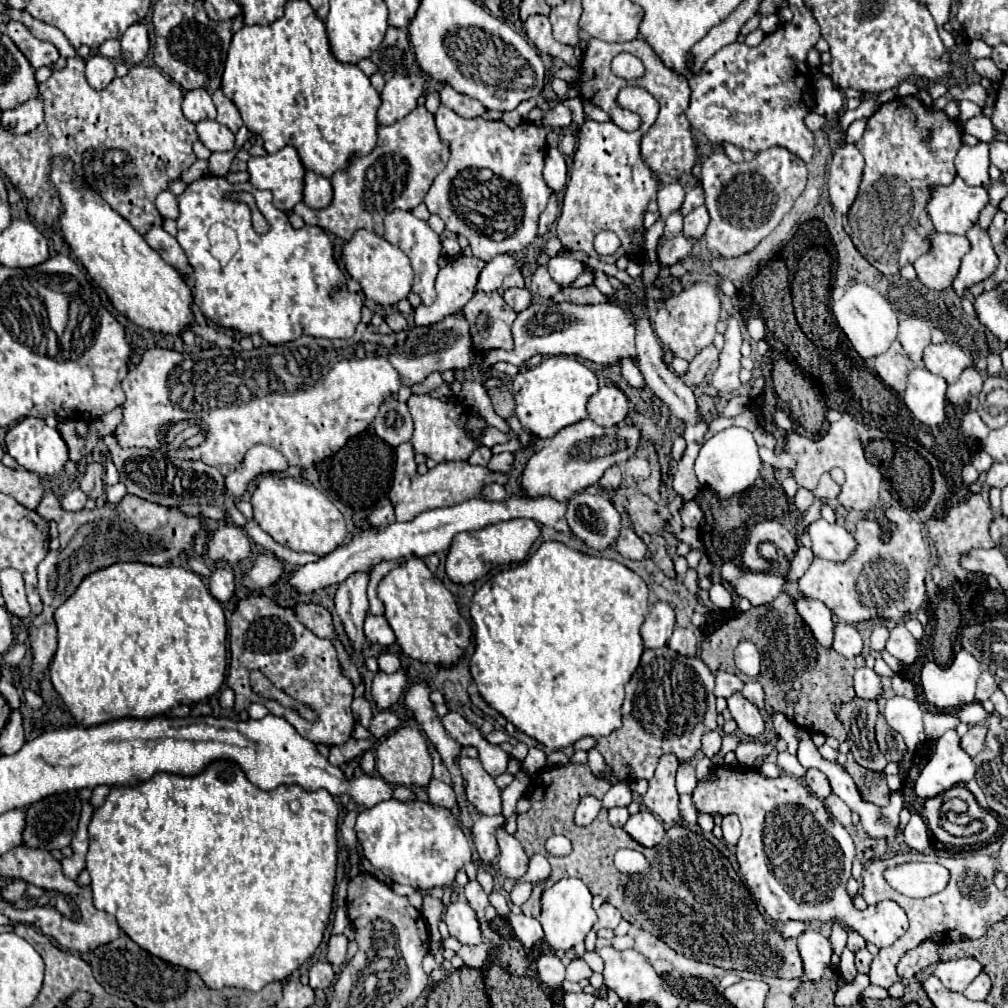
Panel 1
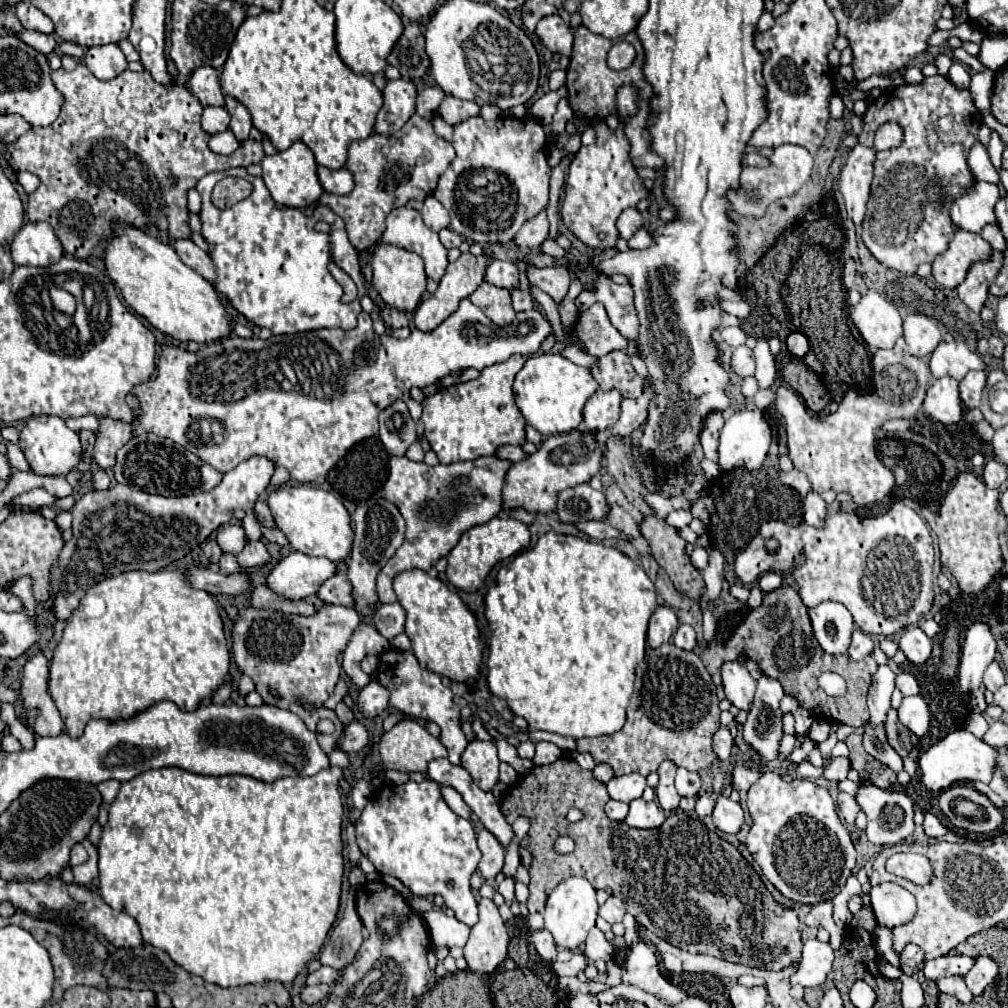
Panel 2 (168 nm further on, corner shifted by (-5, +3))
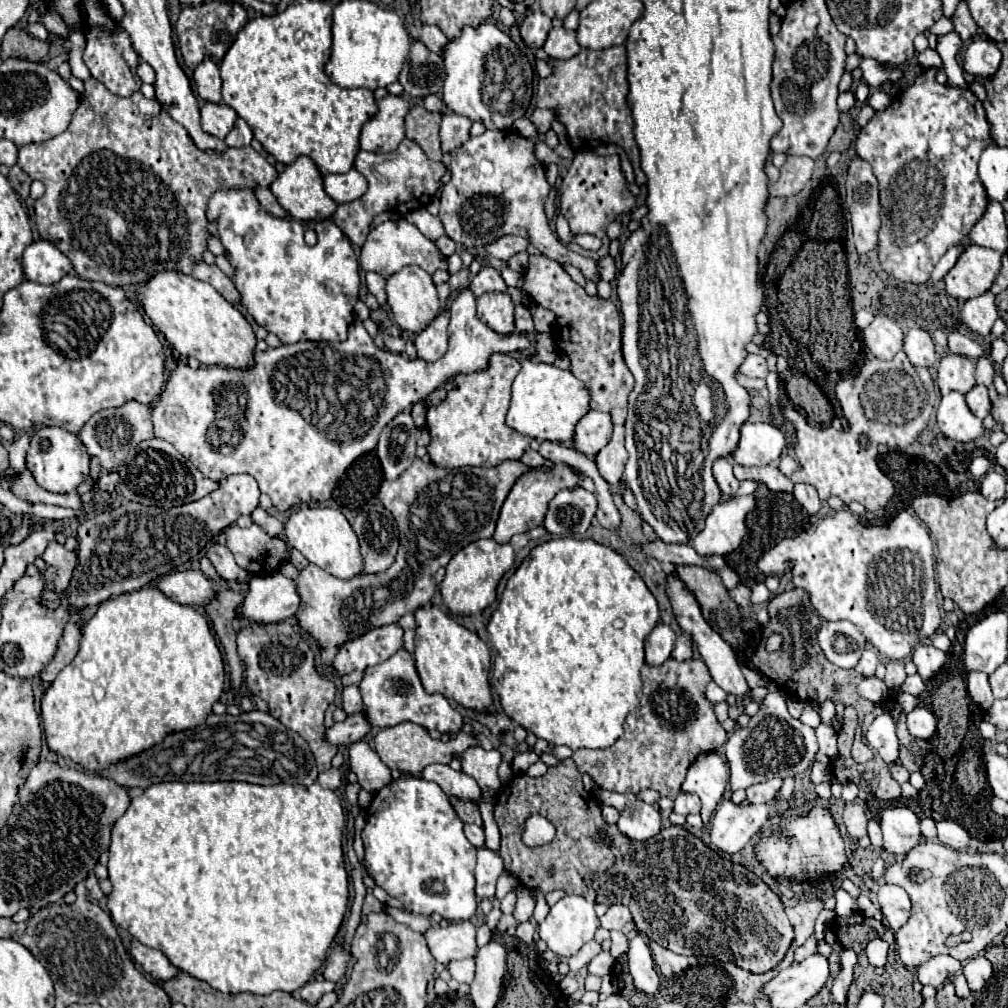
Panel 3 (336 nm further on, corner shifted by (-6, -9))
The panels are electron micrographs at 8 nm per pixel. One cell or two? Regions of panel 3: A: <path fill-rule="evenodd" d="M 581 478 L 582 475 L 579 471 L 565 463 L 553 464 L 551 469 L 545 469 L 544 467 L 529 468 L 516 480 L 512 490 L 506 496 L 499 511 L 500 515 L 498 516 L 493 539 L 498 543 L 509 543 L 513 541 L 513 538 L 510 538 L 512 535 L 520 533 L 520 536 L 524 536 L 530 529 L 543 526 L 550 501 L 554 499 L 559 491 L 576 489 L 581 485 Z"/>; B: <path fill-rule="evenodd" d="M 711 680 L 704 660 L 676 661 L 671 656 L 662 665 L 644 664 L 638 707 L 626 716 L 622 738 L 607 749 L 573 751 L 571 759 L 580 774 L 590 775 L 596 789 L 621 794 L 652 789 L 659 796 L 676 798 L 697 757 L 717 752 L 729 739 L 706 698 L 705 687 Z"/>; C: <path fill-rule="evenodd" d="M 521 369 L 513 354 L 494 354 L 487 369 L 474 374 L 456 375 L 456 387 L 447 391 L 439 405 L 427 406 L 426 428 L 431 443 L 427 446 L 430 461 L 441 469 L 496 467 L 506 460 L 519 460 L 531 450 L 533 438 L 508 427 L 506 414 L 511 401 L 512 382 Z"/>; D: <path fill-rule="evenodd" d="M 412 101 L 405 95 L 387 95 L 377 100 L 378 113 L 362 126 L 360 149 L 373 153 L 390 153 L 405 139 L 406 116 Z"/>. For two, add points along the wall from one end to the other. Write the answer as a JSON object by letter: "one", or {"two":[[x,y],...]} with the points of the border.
{"A":"one","B":"one","C":"one","D":"one"}

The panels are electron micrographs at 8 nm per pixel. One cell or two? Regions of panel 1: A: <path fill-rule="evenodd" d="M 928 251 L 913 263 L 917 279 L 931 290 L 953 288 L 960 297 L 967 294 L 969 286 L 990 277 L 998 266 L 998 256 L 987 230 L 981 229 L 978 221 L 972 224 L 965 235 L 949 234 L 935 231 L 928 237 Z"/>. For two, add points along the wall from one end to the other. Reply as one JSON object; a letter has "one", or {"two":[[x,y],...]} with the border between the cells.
{"A":{"two":[[965,235],[969,249],[960,260],[959,270],[953,278],[951,286]]}}

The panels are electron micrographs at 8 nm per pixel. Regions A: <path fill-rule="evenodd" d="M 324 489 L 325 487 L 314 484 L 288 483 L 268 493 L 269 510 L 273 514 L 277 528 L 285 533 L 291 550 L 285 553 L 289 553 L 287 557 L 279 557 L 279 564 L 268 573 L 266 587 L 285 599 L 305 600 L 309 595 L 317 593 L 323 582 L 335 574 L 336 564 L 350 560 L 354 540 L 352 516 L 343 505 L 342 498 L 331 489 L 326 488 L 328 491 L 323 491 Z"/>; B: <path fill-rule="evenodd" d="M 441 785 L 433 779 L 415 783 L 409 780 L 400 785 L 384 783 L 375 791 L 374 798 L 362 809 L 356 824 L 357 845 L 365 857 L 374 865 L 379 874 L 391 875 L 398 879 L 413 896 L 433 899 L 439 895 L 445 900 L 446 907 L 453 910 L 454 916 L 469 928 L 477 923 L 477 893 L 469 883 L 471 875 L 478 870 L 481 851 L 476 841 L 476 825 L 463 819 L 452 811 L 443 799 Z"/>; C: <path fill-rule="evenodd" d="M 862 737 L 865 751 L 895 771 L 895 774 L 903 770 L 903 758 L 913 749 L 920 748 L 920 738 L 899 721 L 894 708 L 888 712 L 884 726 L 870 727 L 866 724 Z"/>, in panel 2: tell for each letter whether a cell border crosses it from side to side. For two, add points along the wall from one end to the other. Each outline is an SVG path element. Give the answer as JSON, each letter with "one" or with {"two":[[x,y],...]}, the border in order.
{"A":{"two":[[291,550],[299,550],[311,556],[325,556],[335,564]]},"B":"one","C":{"two":[[884,726],[888,744],[902,758]]}}

